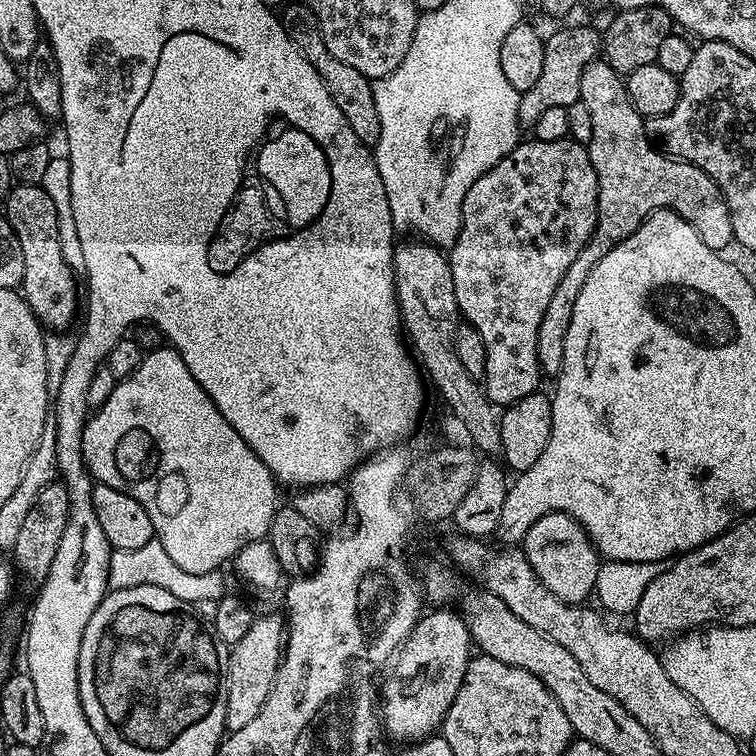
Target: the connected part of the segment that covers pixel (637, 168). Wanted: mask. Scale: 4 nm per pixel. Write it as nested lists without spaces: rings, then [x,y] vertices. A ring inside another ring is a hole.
[[[597,58],[582,70],[582,90],[580,91],[580,103],[590,110],[590,119],[594,130],[590,133],[590,142],[586,145],[588,157],[594,166],[594,174],[598,178],[598,206],[596,207],[596,229],[588,239],[588,244],[582,246],[578,258],[570,262],[570,267],[566,269],[566,274],[558,281],[558,286],[554,290],[554,295],[550,297],[550,302],[546,305],[546,314],[542,314],[542,326],[538,326],[538,362],[540,371],[545,377],[555,378],[560,375],[562,370],[562,358],[566,358],[566,330],[570,330],[570,314],[574,310],[574,302],[578,302],[578,294],[582,286],[586,286],[586,278],[638,226],[642,221],[647,220],[654,212],[659,212],[661,208],[668,208],[674,214],[678,214],[694,230],[698,230],[698,238],[710,246],[710,250],[723,253],[724,248],[733,247],[734,226],[730,226],[730,210],[720,193],[720,187],[715,184],[706,173],[698,166],[687,164],[685,160],[675,159],[663,151],[658,150],[648,135],[645,117],[634,110],[630,102],[628,85],[625,77],[619,76],[608,64],[607,60]]]

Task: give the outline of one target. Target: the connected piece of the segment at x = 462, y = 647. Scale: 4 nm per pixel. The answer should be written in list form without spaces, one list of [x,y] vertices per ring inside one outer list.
[[[432,610],[421,617],[416,629],[408,636],[408,641],[399,649],[394,663],[391,665],[392,673],[388,681],[382,684],[382,728],[389,737],[393,736],[400,742],[415,742],[427,740],[443,725],[446,714],[462,686],[462,678],[468,669],[468,662],[474,655],[472,635],[468,629],[468,621],[459,611]]]

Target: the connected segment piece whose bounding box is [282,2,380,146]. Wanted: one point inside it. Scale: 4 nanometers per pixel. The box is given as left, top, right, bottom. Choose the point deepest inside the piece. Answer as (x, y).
(353, 92)

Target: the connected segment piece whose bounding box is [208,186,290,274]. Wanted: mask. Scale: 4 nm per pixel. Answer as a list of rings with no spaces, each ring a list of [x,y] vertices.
[[[242,186],[232,199],[232,205],[220,223],[220,230],[216,233],[208,249],[208,265],[215,268],[218,274],[234,274],[238,270],[246,248],[242,245],[249,240],[252,246],[267,244],[269,240],[281,240],[289,235],[290,227],[287,218],[278,203],[277,197],[271,191],[264,190],[260,193],[256,188]]]

